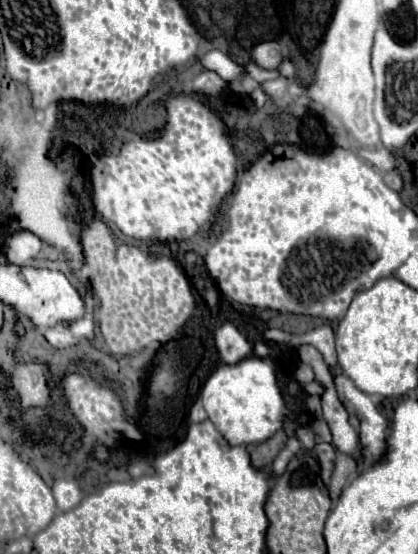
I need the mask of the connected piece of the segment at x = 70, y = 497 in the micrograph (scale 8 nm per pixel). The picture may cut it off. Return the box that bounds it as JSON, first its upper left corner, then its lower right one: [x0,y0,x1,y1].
[53,478,83,512]

